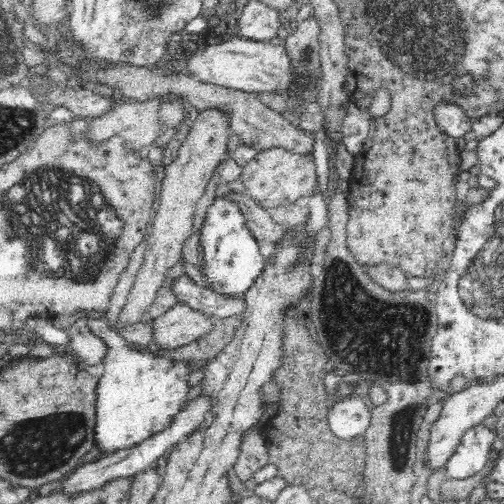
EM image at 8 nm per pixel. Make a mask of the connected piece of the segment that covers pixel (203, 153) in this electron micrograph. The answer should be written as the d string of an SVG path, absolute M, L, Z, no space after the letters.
M208 109L199 113L187 134L181 147L177 152L174 162L164 168L165 177L161 182L160 204L154 222L146 233L147 246L144 252L143 262L136 281L130 290L126 305L122 312L116 317L114 330L116 328L133 328L134 324L144 322L146 312L154 306L158 292L164 287L166 274L172 266L182 260L182 246L186 238L192 234L194 228L194 214L196 214L196 203L202 198L205 187L210 184L216 168L222 160L226 159L227 143L231 133L228 126L228 115L218 109Z

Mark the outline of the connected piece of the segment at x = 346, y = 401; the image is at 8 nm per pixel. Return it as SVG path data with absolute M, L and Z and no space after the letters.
M360 392L347 395L333 403L327 414L332 433L346 441L364 435L371 422L371 411L364 397L356 394Z

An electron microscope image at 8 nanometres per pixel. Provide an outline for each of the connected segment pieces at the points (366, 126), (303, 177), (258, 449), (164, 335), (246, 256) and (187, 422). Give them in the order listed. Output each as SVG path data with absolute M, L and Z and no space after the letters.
M350 97L348 114L343 120L343 143L346 150L356 156L368 138L372 117L368 109L358 106Z
M282 147L259 151L242 167L240 176L251 198L269 211L277 206L294 203L300 196L313 195L317 178L312 153L300 154Z
M250 426L240 442L240 452L233 469L242 482L252 478L255 472L269 463L268 450L265 445L263 429Z
M180 302L164 316L153 320L152 342L162 349L183 347L214 330L214 318Z
M228 192L225 193L223 198L214 198L199 232L203 250L203 272L208 277L209 287L216 293L245 299L245 293L253 287L256 278L262 273L266 258L260 253L256 239L246 227L246 219L240 212L239 204L228 200L226 198Z
M201 391L193 393L192 397L182 406L183 410L179 414L176 414L171 419L171 422L166 424L162 430L150 434L148 438L144 438L142 442L138 442L134 446L120 448L120 450L114 450L114 452L108 452L108 454L104 453L96 462L79 466L61 482L60 489L66 494L80 492L80 490L90 490L102 486L104 482L108 482L112 478L129 478L134 476L136 472L152 466L158 458L163 455L166 456L171 448L200 428L200 425L206 420L206 414L212 408L212 397L214 396L205 391L203 393Z

